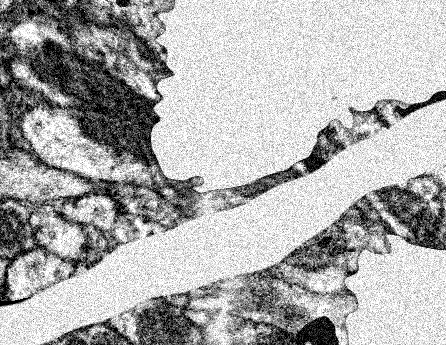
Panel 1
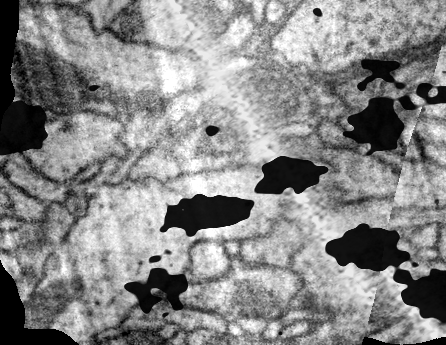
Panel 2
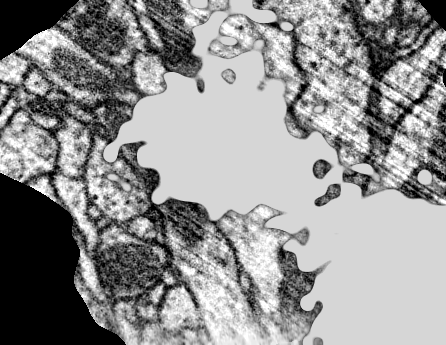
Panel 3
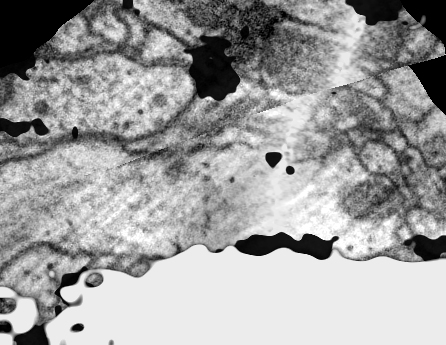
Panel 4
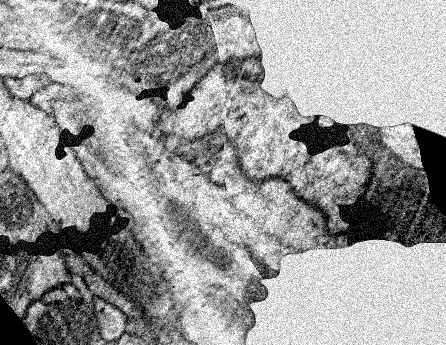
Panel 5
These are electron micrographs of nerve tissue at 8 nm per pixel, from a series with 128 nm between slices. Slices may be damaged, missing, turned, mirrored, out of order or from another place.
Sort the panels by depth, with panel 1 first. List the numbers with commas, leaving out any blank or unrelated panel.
1, 5, 3, 4, 2

